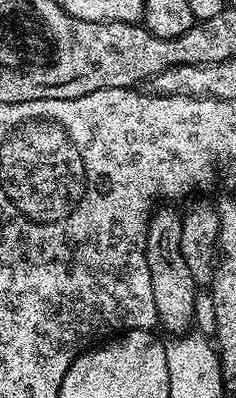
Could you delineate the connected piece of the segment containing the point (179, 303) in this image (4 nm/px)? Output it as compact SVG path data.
M159 205L156 206L155 210L151 212L151 220L147 226L147 260L149 261L149 285L153 285L153 305L157 305L157 317L159 318L158 326L164 327L168 331L168 336L178 337L186 335L192 330L195 322L195 297L197 294L197 284L193 273L189 273L189 264L185 262L185 256L181 254L181 221L183 220L182 214L177 210L174 211L174 206L171 205Z

